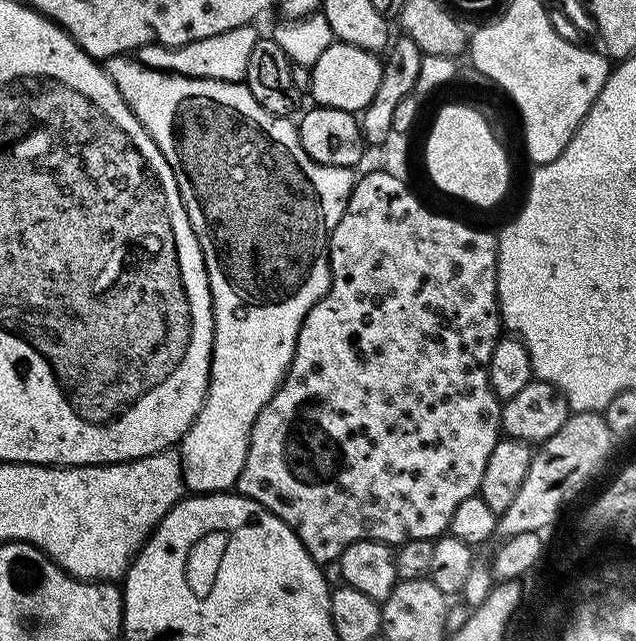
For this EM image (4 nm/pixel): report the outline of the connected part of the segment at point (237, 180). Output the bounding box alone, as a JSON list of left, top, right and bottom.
[106,54,354,493]

